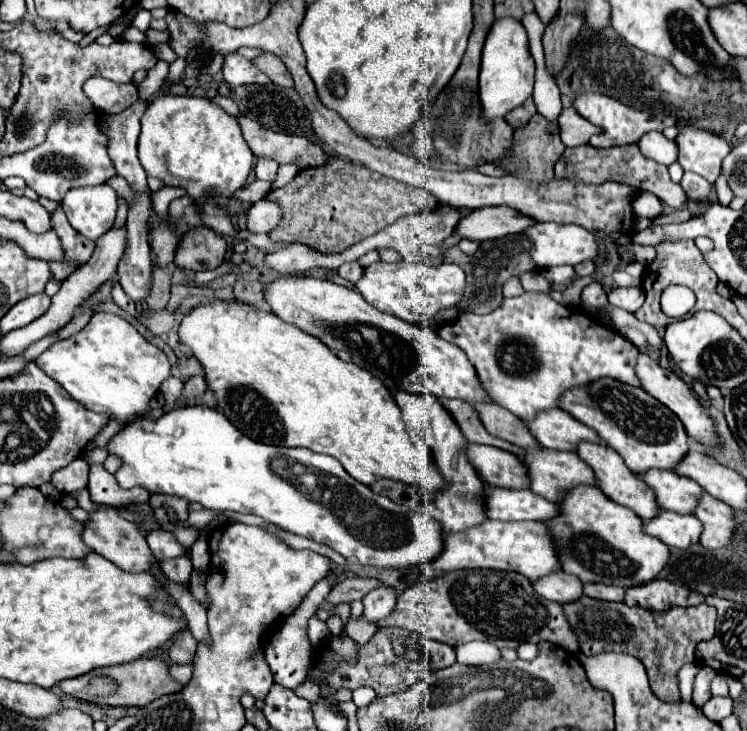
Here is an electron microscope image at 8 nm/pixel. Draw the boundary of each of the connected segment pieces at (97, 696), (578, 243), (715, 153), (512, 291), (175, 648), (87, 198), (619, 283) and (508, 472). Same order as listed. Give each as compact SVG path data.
M138 659L134 663L124 663L118 667L104 667L104 669L94 669L86 675L74 677L74 679L66 679L62 683L58 683L60 689L66 695L72 695L76 699L82 701L90 701L90 703L98 703L98 705L112 705L112 707L144 707L148 703L152 703L154 699L168 695L168 693L178 693L184 689L182 683L178 683L176 679L170 677L168 673L168 665L160 659Z
M538 223L526 231L526 237L530 239L530 257L538 269L548 269L556 265L578 265L582 261L594 261L598 257L596 237L578 225Z
M680 127L676 143L680 147L678 163L682 169L698 173L714 185L720 175L720 163L730 153L730 145L718 135L696 127Z
M512 277L512 279L506 281L506 285L504 285L504 297L518 297L522 293L524 293L524 289L522 289L522 285L520 285L520 281L516 277Z
M184 627L182 633L178 633L170 645L170 659L172 663L178 663L178 665L184 665L184 663L192 663L194 655L196 655L196 639L192 637L190 629Z
M110 185L80 187L66 193L62 209L78 233L96 241L114 225L118 209L116 201L116 191Z
M618 269L614 271L614 283L616 287L634 287L634 285L640 285L640 279L628 275L624 269Z
M474 443L466 447L466 455L474 469L480 473L480 477L492 487L530 489L530 475L526 475L526 467L518 463L516 455Z

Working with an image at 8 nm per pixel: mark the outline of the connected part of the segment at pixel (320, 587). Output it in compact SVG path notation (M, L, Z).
M330 569L328 573L326 573L326 577L324 579L320 579L318 581L318 585L306 595L306 599L300 603L300 607L296 609L296 613L294 615L288 615L284 621L282 621L282 625L278 627L278 631L274 631L272 633L272 637L268 639L268 643L266 643L266 647L264 647L264 655L266 655L266 663L270 665L270 671L272 671L272 675L274 675L274 681L278 683L278 685L282 685L282 687L286 687L286 689L296 689L298 685L302 685L304 681L306 681L306 677L308 677L308 669L310 669L310 665L312 665L312 643L310 643L310 639L308 639L308 627L306 627L306 623L308 623L308 619L312 617L312 613L322 605L322 601L324 601L324 597L330 593L330 589L332 589L332 585L330 585L330 575L332 575L334 571Z

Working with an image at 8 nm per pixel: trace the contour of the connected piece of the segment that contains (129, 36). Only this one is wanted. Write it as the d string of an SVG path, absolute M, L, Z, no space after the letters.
M133 26L127 28L126 31L121 35L121 38L129 42L136 42L140 44L148 43L145 32L142 32Z

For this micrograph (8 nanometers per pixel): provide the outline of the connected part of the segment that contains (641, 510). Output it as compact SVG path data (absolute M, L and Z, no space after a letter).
M580 443L578 445L578 455L594 469L594 475L598 479L598 487L604 491L606 497L610 497L614 503L630 507L632 511L636 511L638 517L642 519L654 519L654 515L658 515L660 507L656 503L656 495L652 491L652 487L648 487L638 475L634 475L622 461L622 457L610 449L610 447L600 447L594 443Z

